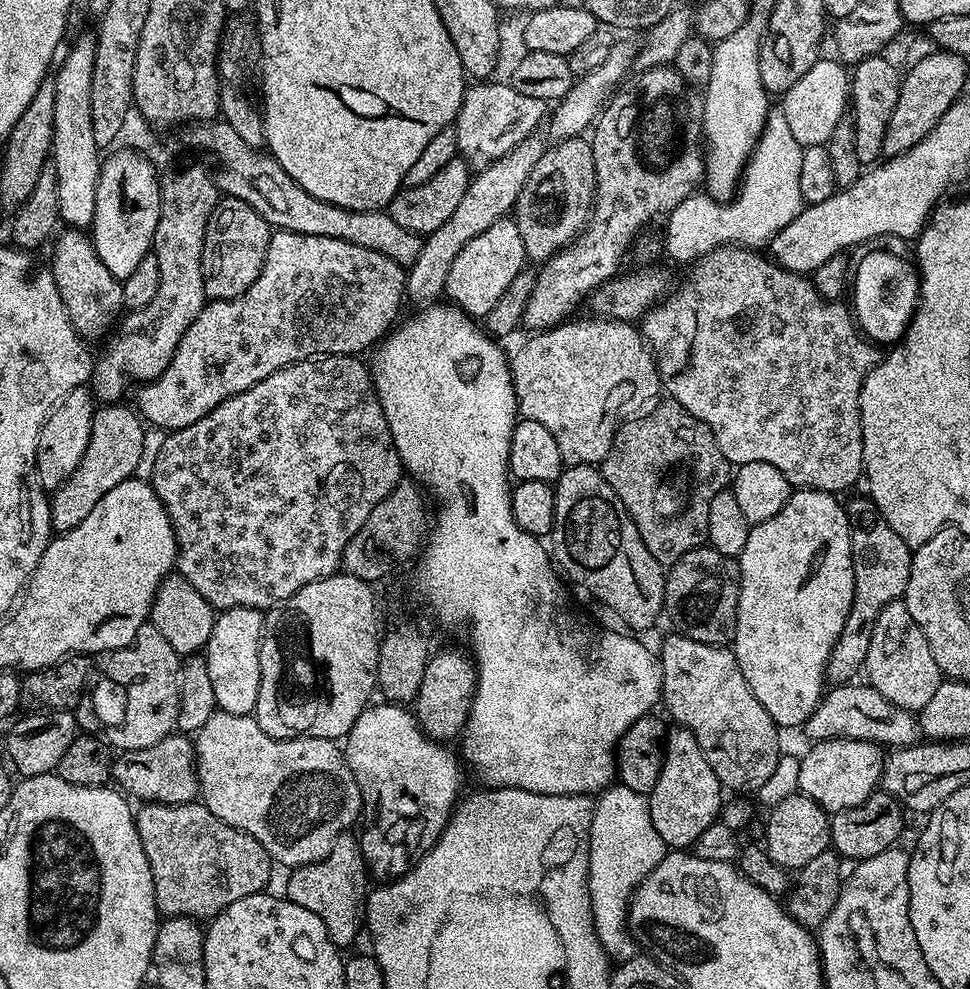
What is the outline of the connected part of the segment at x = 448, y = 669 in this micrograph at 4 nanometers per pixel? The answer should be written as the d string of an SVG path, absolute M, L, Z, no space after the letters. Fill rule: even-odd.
M444 648L441 652L433 651L428 657L426 674L422 674L422 686L418 686L418 694L414 701L414 715L421 730L432 740L452 742L461 735L468 714L472 709L472 699L476 693L476 665L473 657L467 651L459 652L456 648Z

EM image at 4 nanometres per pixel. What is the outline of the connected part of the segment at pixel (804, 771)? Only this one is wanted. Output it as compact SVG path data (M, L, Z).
M837 738L813 743L812 749L800 758L797 784L799 795L809 796L829 814L858 806L877 791L885 759L885 749L869 740Z

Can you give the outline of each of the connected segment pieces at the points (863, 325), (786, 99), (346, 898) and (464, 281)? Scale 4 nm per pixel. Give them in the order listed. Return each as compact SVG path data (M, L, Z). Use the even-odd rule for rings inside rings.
M872 250L866 253L857 264L855 263L850 286L850 304L853 317L861 333L871 342L878 346L888 344L895 345L903 339L904 332L919 304L919 273L915 265L884 250Z
M821 58L817 60L790 90L783 93L782 105L785 110L787 125L798 142L804 148L827 145L830 134L838 126L840 120L845 119L846 109L850 104L850 72L839 59Z
M352 834L340 836L326 858L291 869L289 876L292 877L288 880L287 899L306 906L310 914L318 914L337 948L344 950L347 944L354 943L366 920L366 897L370 891L370 873L360 852L359 839Z
M505 218L494 222L478 234L478 238L470 238L458 258L454 258L450 266L450 274L446 274L446 286L444 296L455 307L460 308L469 318L486 318L490 310L502 294L506 294L506 286L518 278L518 274L526 266L524 247L522 246L522 234L518 230L515 219Z

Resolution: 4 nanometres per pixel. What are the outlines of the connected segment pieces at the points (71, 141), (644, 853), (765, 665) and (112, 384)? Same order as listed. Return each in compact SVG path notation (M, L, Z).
M84 30L75 38L72 49L63 53L64 61L55 69L53 142L50 162L58 174L60 218L73 229L91 229L94 202L98 198L98 178L102 163L102 146L94 142L94 125L90 119L90 86L94 82L96 38Z
M616 782L595 797L588 847L588 893L594 930L602 950L613 965L630 962L638 955L638 945L628 931L628 905L638 885L663 862L666 846L650 822L650 806L645 793Z
M801 488L793 491L792 497L786 502L786 506L782 506L782 510L778 510L778 514L774 514L774 518L766 518L766 522L761 524L753 524L748 529L748 537L746 538L746 546L742 550L742 554L738 557L740 566L740 597L738 598L738 614L736 615L736 639L732 641L730 647L732 653L736 656L738 666L742 670L742 678L746 678L746 686L750 686L750 690L754 694L754 698L758 698L758 702L762 702L762 706L770 714L770 718L779 727L796 727L799 728L810 718L810 714L818 707L822 699L822 693L826 688L826 669L828 659L832 657L832 647L838 642L838 638L842 634L842 628L846 626L846 618L850 614L850 606L854 602L854 566L852 565L852 547L850 546L850 526L848 525L848 514L843 503L839 504L837 497L830 492L822 490L814 490L813 488Z
M203 167L188 168L181 176L173 180L164 180L160 186L160 217L158 218L158 230L152 239L152 252L158 258L158 294L154 294L154 302L145 308L137 308L129 311L119 321L118 327L111 333L108 345L101 356L94 360L91 391L95 399L100 402L120 402L125 399L124 391L128 387L139 385L141 382L157 380L170 366L170 358L174 358L174 350L186 334L186 330L198 318L198 314L205 306L204 283L202 282L202 250L204 249L204 235L206 226L210 222L210 214L216 208L218 189L211 175Z

